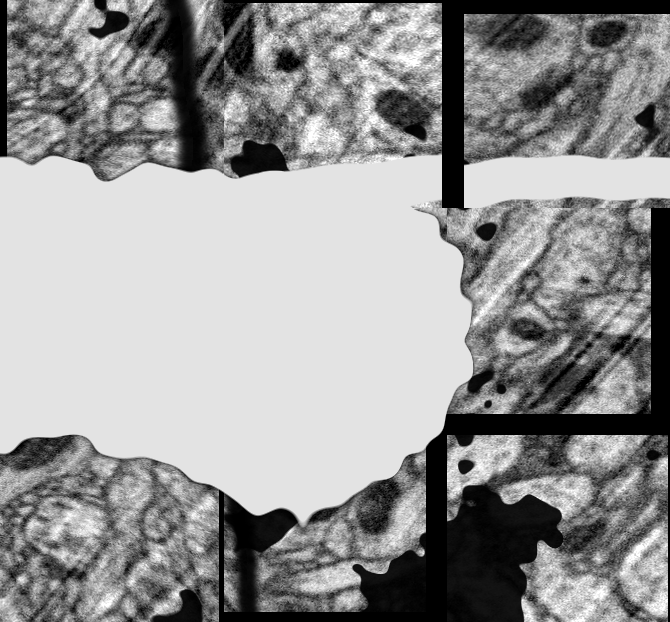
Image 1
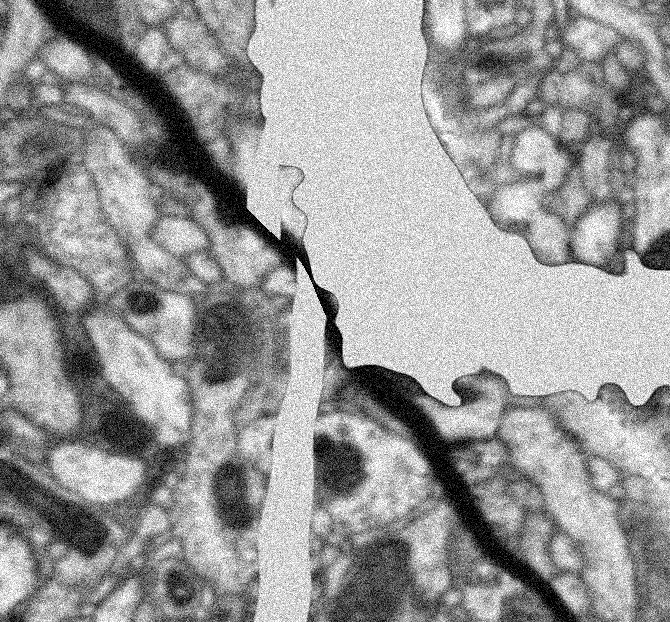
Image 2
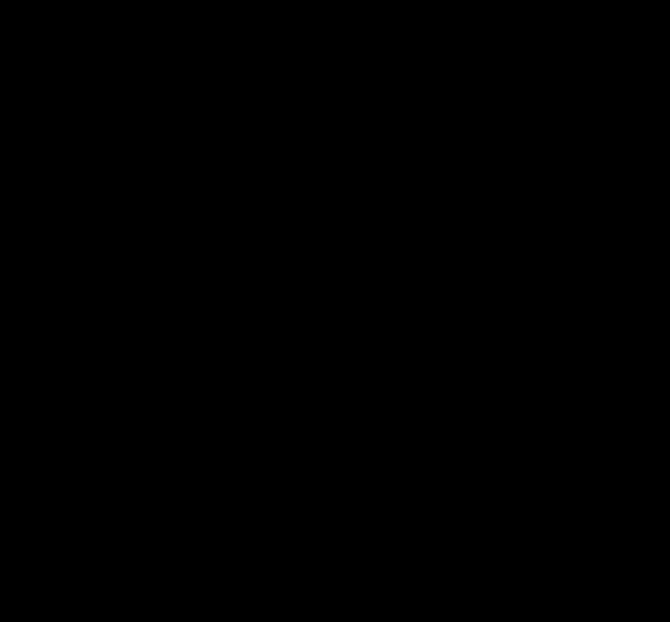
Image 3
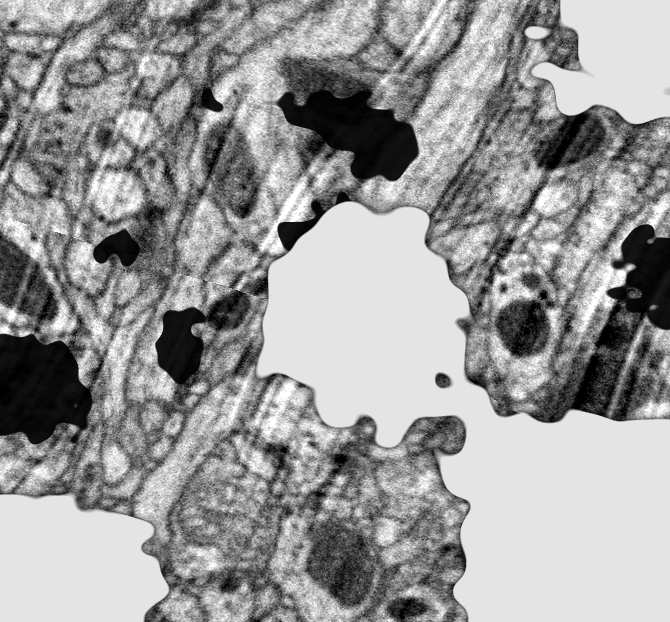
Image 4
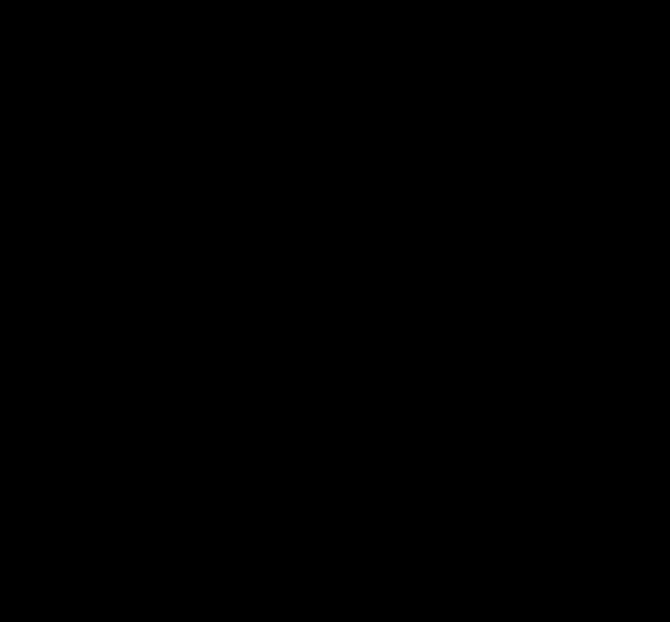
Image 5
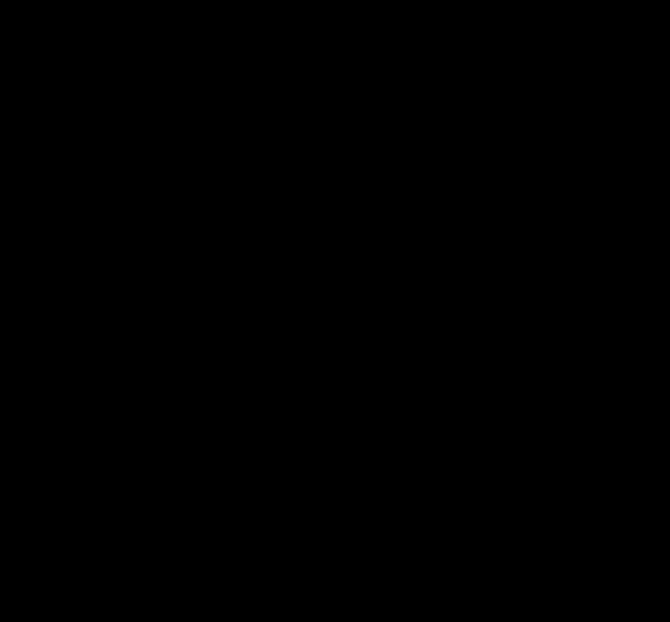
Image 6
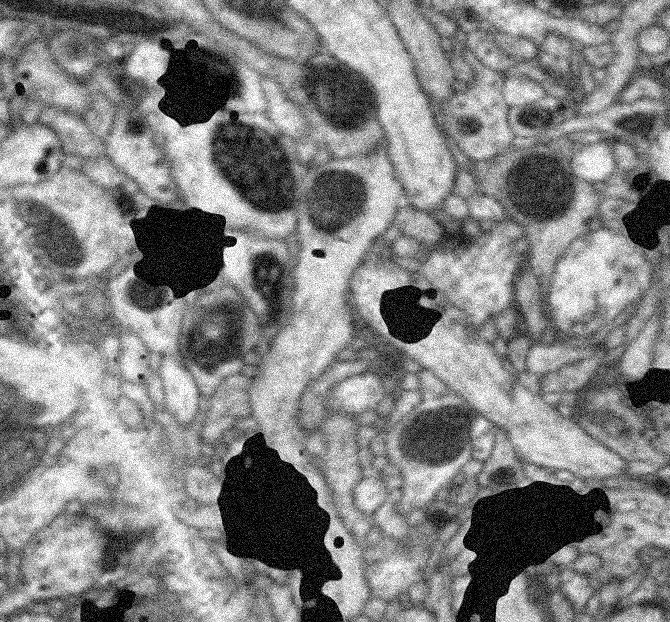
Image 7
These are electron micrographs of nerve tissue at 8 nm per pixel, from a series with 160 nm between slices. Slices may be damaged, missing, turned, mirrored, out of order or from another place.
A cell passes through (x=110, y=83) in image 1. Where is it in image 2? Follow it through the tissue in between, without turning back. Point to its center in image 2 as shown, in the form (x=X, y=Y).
(x=591, y=40)

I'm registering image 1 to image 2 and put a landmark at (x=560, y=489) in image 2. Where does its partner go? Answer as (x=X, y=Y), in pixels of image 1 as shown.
(x=138, y=483)

